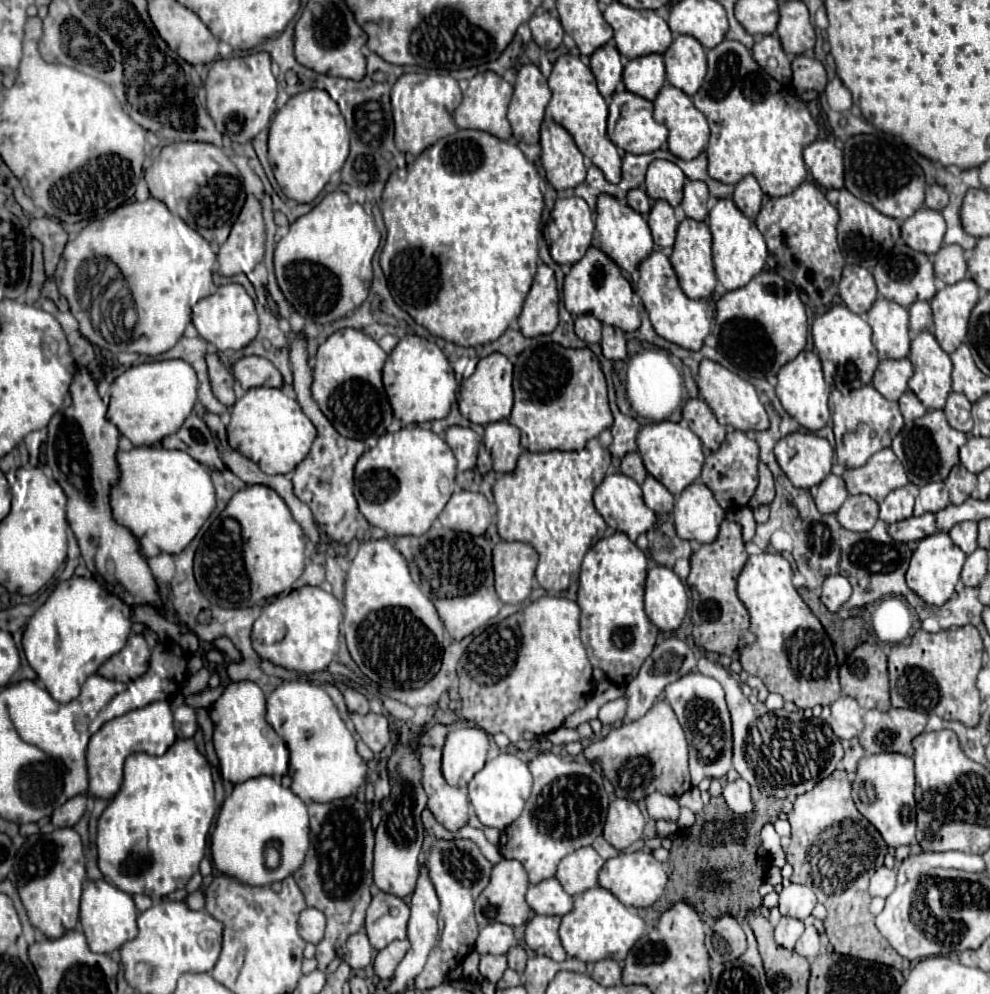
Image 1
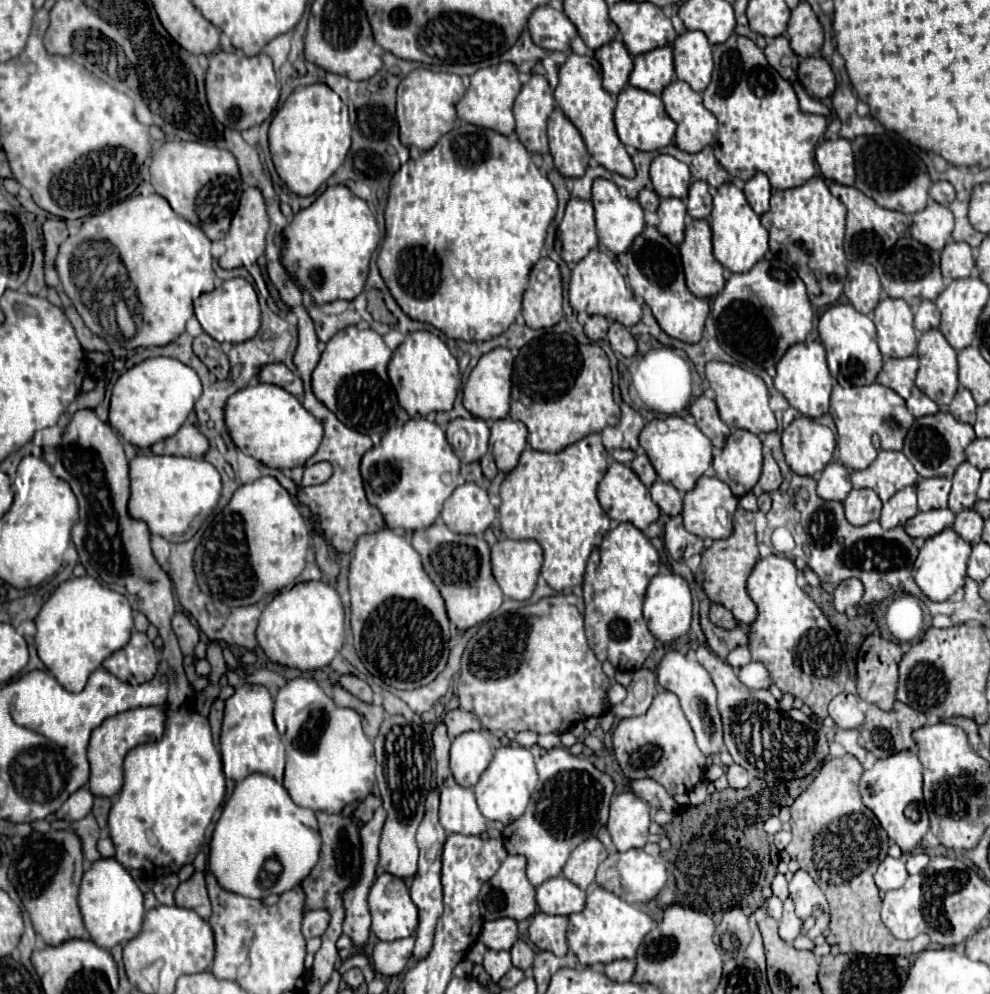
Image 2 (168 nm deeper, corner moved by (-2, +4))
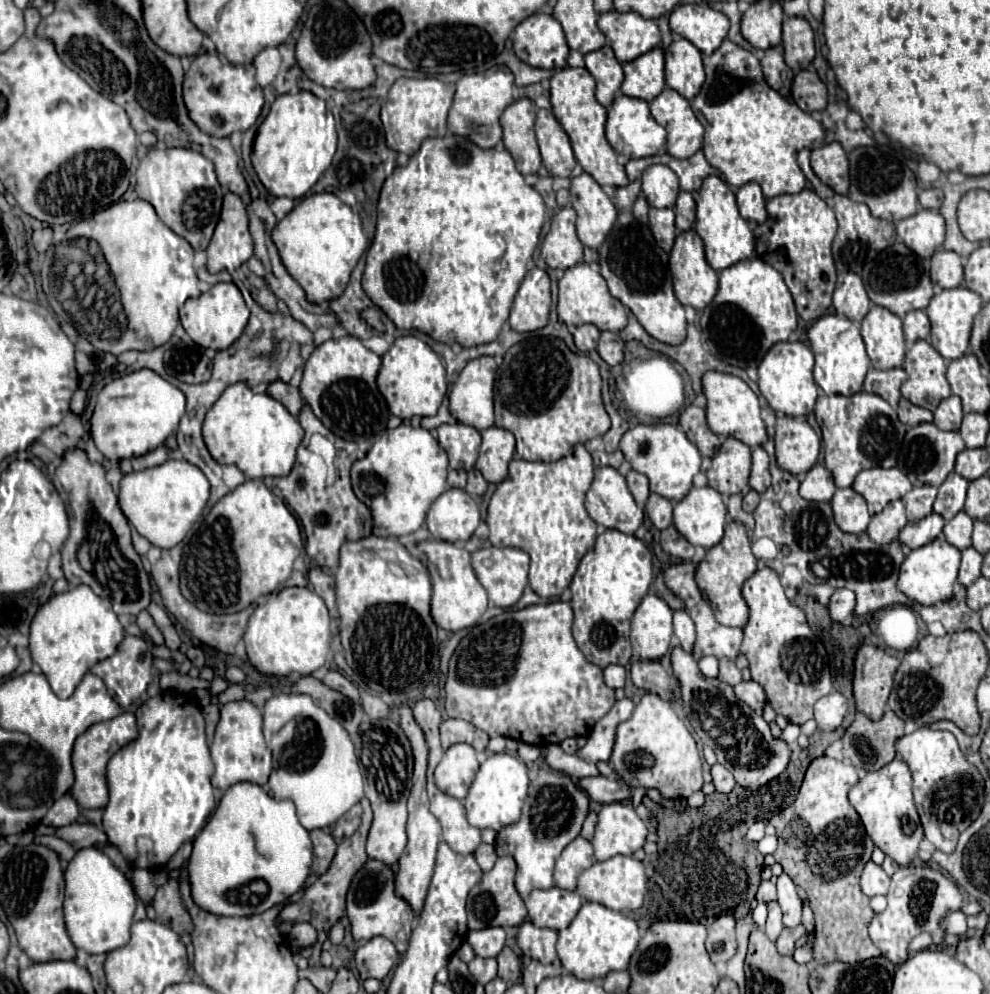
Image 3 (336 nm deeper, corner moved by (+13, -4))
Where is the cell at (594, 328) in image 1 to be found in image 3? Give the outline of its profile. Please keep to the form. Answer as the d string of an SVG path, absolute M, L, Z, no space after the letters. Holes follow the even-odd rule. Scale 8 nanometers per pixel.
M583 324L575 330L573 338L575 338L575 346L581 350L581 352L589 352L589 350L595 350L597 348L597 340L601 336L601 330L593 324Z

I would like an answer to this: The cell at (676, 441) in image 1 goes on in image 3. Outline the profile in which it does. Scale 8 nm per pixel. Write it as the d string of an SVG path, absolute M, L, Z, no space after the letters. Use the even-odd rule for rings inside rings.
M679 422L674 424L651 424L651 426L635 426L627 430L619 442L619 448L625 460L633 466L633 470L645 474L651 484L651 492L679 502L693 486L695 474L701 470L701 454L695 444L691 444Z

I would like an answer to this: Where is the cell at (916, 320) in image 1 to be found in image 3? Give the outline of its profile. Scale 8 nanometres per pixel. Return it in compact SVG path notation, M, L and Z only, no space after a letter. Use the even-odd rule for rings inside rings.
M911 310L903 320L903 332L905 332L907 346L913 346L917 340L929 338L931 324L927 314L923 310Z

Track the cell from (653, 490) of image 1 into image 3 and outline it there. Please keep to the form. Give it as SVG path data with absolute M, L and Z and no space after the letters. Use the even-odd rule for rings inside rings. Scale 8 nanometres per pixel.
M659 494L649 496L645 512L647 512L649 520L653 522L653 526L659 530L665 530L673 524L673 504Z

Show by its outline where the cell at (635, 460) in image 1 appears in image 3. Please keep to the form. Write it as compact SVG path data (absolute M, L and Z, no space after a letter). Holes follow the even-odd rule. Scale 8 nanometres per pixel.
M631 470L625 478L627 478L629 490L631 490L631 494L633 494L637 506L639 506L639 508L645 508L645 502L647 502L649 494L651 494L651 490L649 490L649 480L647 480L643 474L635 472L635 470Z

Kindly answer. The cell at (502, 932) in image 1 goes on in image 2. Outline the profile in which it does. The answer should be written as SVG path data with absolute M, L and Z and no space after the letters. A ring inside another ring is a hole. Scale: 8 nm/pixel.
M498 918L492 922L484 922L480 940L490 950L510 950L512 944L518 940L516 920L512 918Z

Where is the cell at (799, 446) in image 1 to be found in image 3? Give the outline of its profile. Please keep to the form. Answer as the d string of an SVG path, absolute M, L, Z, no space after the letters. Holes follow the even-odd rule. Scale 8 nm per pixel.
M777 416L775 424L775 456L777 464L791 472L807 472L819 456L821 440L805 418Z

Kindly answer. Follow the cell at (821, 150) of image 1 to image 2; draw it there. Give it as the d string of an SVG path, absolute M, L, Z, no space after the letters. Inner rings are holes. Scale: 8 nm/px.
M824 140L816 146L816 162L824 178L830 178L838 184L854 184L854 154L848 140Z

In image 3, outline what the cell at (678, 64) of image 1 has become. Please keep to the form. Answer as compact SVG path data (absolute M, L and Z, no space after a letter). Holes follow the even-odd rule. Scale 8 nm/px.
M675 38L665 52L665 82L687 100L699 94L705 72L701 52L689 40Z

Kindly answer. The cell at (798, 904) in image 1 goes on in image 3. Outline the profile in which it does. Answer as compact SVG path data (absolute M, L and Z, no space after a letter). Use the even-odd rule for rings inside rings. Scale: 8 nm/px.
M787 874L779 876L777 892L779 892L779 906L783 910L783 924L789 928L797 926L801 918L801 898L797 896L795 884Z

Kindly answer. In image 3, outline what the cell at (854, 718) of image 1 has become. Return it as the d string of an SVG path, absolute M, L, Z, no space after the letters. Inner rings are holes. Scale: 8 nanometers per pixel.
M831 692L817 700L815 704L815 722L819 730L835 730L841 726L847 714L847 700L841 692Z

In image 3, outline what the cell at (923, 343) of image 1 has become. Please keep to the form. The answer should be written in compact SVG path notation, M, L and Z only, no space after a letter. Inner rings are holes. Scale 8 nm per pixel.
M917 340L907 350L903 368L907 380L901 386L901 394L915 406L933 412L941 400L951 396L951 386L945 378L945 358L927 340Z

